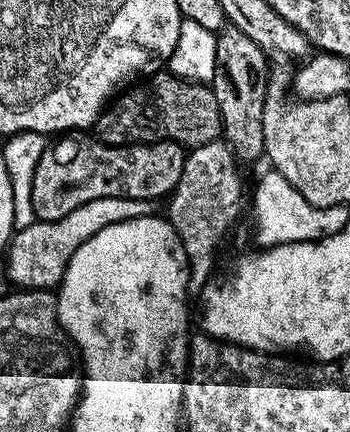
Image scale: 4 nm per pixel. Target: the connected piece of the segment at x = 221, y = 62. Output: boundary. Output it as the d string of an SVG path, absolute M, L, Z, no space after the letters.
M225 25L216 34L216 67L210 83L218 108L222 112L222 138L237 159L252 162L264 154L262 136L262 112L268 95L269 55L265 54L250 36L238 32L238 28Z

